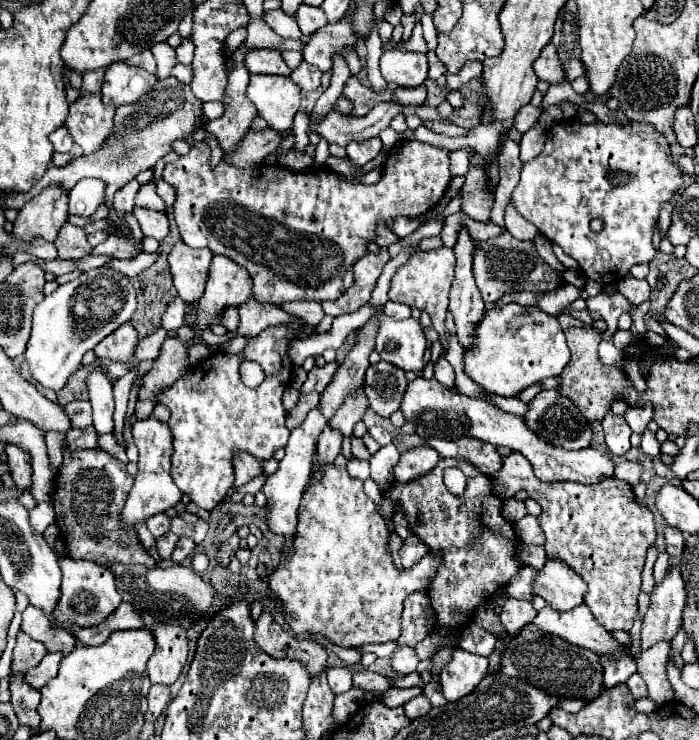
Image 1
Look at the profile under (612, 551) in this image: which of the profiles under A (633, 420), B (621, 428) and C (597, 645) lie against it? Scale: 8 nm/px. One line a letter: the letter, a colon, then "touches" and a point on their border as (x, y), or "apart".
A: apart
B: apart
C: touches (595, 617)

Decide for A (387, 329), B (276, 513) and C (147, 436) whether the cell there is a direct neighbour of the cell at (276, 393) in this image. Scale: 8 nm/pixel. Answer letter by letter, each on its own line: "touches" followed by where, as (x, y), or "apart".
A: apart
B: touches (288, 439)
C: touches (170, 460)

